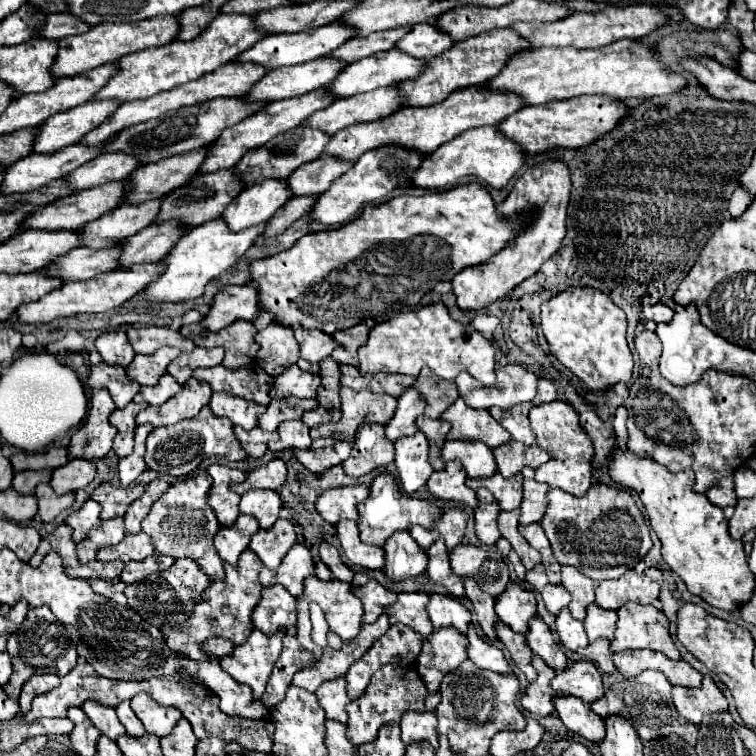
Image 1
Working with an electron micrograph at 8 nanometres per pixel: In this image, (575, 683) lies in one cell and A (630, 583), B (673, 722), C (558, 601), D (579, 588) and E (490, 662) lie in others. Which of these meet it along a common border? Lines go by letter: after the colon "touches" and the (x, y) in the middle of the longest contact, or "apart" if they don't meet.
A: apart
B: touches (599, 698)
C: apart
D: apart
E: apart

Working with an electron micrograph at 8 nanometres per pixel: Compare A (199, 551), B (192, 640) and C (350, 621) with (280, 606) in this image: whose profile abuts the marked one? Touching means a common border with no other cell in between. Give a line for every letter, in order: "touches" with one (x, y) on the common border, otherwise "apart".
A: apart
B: touches (254, 608)
C: touches (296, 613)

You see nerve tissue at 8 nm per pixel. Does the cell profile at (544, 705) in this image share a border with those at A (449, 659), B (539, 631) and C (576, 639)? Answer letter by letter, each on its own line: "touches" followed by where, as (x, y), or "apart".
A: apart
B: touches (545, 662)
C: apart

